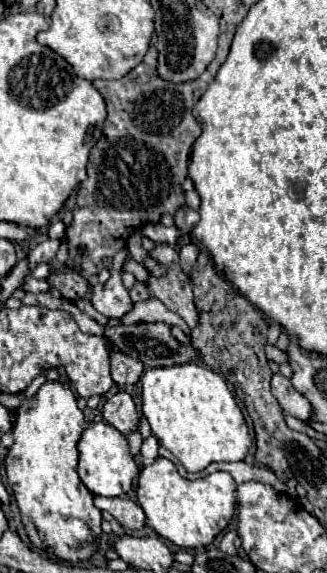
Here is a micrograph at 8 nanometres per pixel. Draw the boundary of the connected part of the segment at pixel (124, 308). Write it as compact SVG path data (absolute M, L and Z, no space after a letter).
M123 247L114 257L114 272L110 276L110 280L106 284L94 284L92 292L92 306L108 316L108 318L116 318L120 320L124 314L128 314L132 310L132 300L128 296L128 290L122 286L122 267L128 255L128 250Z

